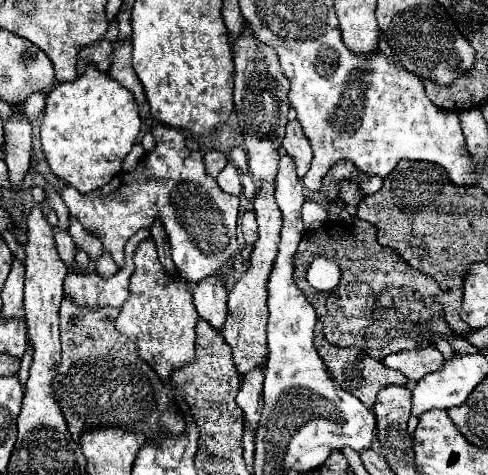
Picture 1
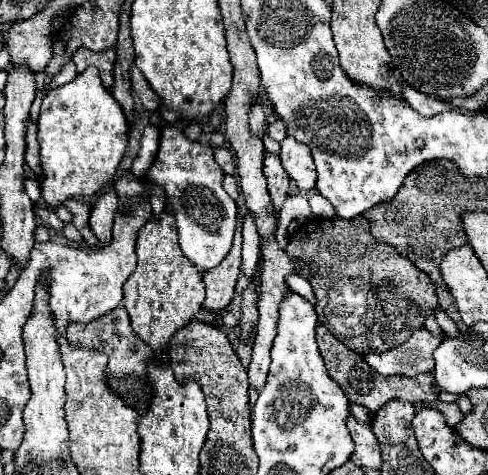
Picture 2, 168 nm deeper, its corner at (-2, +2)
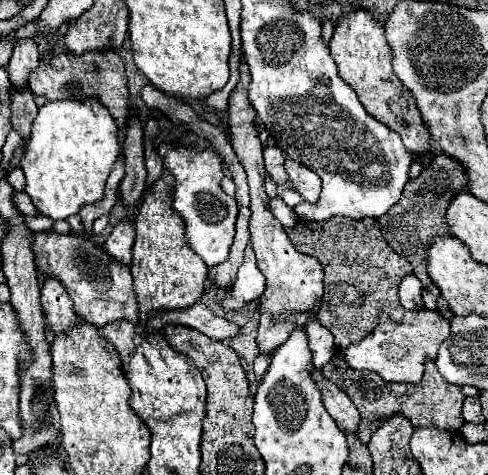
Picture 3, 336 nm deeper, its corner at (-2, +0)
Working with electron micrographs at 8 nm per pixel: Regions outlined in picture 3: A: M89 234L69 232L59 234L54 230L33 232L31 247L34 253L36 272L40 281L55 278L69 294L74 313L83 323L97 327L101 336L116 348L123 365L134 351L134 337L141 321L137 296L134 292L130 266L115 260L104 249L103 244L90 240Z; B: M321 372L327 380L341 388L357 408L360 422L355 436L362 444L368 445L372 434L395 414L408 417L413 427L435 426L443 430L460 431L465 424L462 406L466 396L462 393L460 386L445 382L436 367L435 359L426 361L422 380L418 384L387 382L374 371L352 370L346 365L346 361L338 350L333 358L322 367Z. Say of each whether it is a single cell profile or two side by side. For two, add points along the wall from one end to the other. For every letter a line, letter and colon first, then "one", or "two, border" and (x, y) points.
A: two, border (136, 325), (125, 319), (119, 319), (97, 327)
B: one

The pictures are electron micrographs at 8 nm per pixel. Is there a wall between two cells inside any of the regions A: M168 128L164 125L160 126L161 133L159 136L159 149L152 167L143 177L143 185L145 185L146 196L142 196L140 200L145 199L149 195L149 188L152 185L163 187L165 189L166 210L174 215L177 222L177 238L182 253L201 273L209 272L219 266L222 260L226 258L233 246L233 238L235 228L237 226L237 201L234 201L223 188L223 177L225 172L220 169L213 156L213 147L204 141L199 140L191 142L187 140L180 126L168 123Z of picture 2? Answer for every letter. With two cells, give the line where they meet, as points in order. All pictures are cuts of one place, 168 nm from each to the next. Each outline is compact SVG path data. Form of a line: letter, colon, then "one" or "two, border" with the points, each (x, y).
A: one

